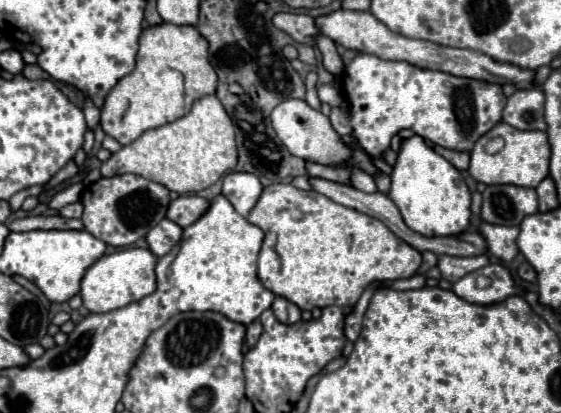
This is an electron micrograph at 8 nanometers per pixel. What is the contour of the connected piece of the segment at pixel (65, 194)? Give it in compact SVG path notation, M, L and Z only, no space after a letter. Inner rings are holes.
M74 183L74 185L70 185L68 189L64 189L64 191L60 191L60 193L56 193L56 195L52 197L50 207L58 211L58 209L62 209L62 207L64 207L64 205L68 205L68 203L78 201L78 199L80 199L82 189L84 189L84 185L82 185L82 183Z

